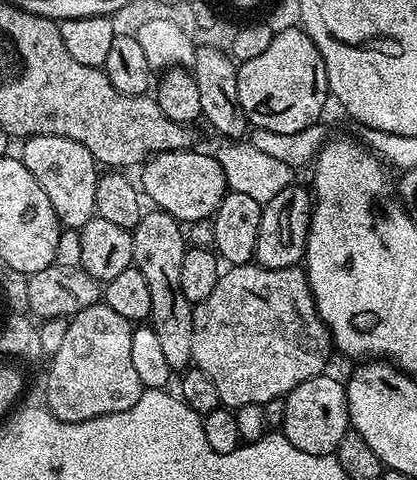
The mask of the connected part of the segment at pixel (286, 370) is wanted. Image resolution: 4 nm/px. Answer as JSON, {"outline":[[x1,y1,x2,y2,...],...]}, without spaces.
{"outline":[[289,266,288,268,276,268,272,272,272,298,268,298,270,292,266,292,266,296,258,298,260,302,248,302,254,306,252,310,252,318,254,322,246,322,246,326,242,326,242,330,248,334,248,332,258,332,258,342,222,342,222,330,220,330,220,320,212,320,212,310,204,310,197,305,193,307,194,319,192,320,192,356,194,357,193,365,197,369,202,370,210,377,213,382,216,384,216,392,218,393,219,403,226,408,237,408,240,406,247,406,248,404,256,404,257,406,265,407,266,403,276,400,277,398,285,398,286,395,292,392,292,388,296,388,296,384,304,384,304,380,312,380,316,375,323,373,327,369,326,366,330,362,330,354,332,355,332,343,330,341,330,331,326,329,324,323,322,323,322,317,318,314,318,309,314,303,314,297,310,291,310,285,306,279,305,269,299,268,298,266]]}

